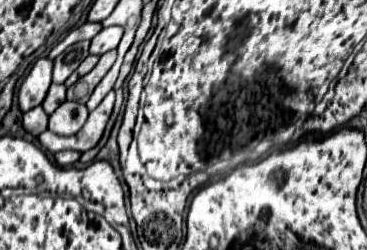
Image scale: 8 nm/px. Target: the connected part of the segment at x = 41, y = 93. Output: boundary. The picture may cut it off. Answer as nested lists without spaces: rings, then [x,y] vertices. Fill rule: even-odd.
[[[38,58],[30,74],[24,78],[18,90],[18,106],[22,112],[28,112],[34,106],[40,106],[52,82],[52,60]]]

